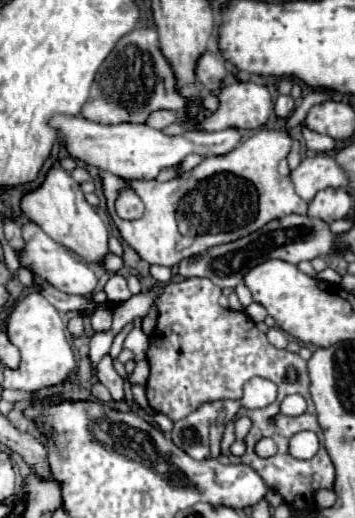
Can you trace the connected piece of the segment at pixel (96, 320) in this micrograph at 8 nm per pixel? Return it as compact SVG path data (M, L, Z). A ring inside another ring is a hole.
M95 312L95 316L91 318L91 326L95 332L107 332L111 330L111 316L107 316L107 312Z

